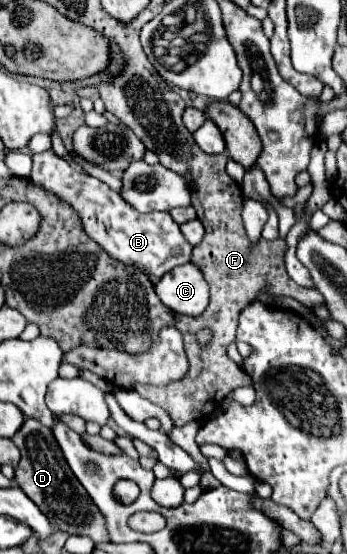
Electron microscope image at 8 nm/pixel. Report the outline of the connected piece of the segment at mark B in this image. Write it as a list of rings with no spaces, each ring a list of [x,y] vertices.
[[[52,150],[34,154],[32,160],[32,182],[36,182],[36,186],[40,186],[42,190],[48,190],[50,194],[62,196],[62,200],[70,204],[72,210],[76,210],[82,222],[82,230],[124,266],[140,268],[148,276],[148,280],[156,284],[172,268],[190,262],[192,246],[188,246],[188,240],[184,238],[180,226],[168,212],[140,214],[138,210],[132,210],[132,206],[128,206],[128,202],[124,202],[118,192],[110,190],[94,176],[76,172],[68,160],[56,156]]]

